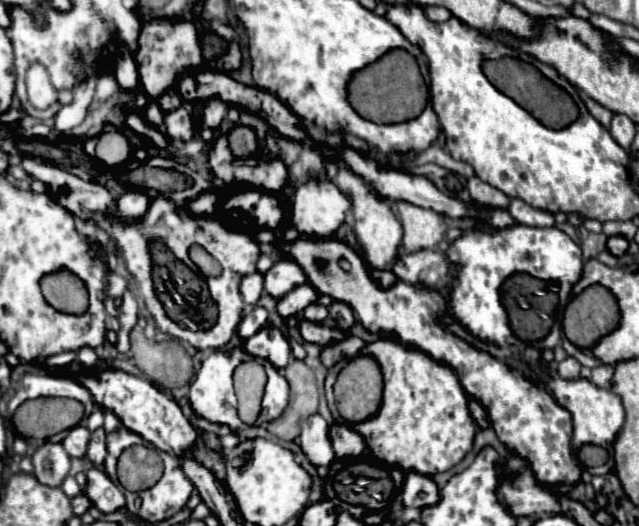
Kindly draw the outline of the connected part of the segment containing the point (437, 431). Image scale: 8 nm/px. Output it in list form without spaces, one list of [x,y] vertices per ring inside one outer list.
[[[388,338],[370,342],[360,352],[372,356],[384,374],[384,398],[380,410],[376,416],[354,426],[372,454],[382,462],[426,476],[456,466],[470,452],[476,434],[476,422],[468,410],[468,396],[456,374],[448,366],[428,358],[422,350]]]

